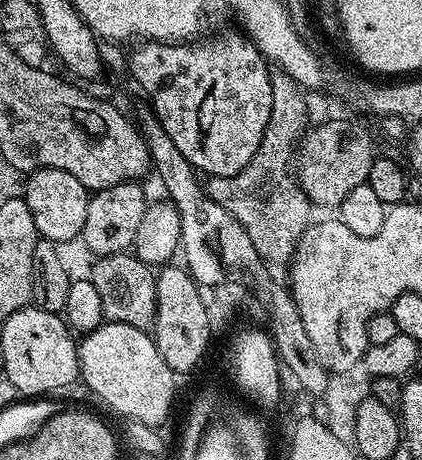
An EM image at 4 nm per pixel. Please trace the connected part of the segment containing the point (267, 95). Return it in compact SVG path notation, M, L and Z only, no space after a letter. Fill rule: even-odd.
M233 31L214 39L205 37L187 43L145 41L134 46L137 48L127 59L128 74L133 74L134 81L153 98L151 110L163 125L167 137L175 141L179 153L183 153L198 172L206 171L209 177L239 173L251 161L259 149L271 114L270 64L250 39Z

